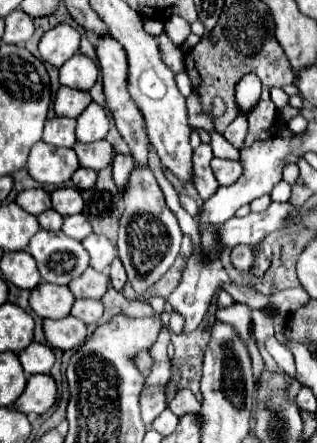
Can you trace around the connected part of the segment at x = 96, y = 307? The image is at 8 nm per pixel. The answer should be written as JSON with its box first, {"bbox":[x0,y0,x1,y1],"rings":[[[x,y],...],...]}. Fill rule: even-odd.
{"bbox":[71,300,103,324],"rings":[[[75,300],[71,314],[79,320],[83,320],[85,324],[95,324],[101,320],[103,316],[103,304],[99,300]]]}

